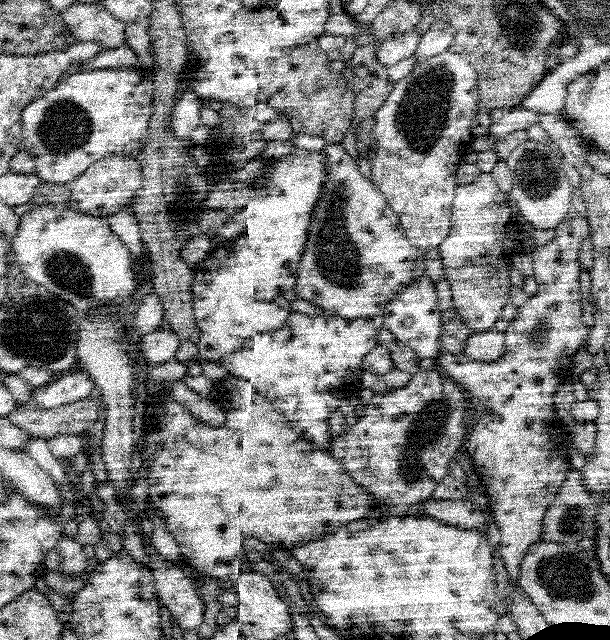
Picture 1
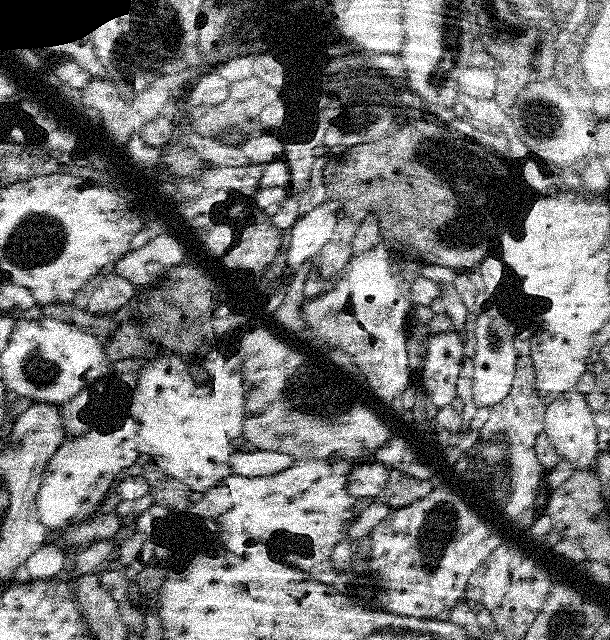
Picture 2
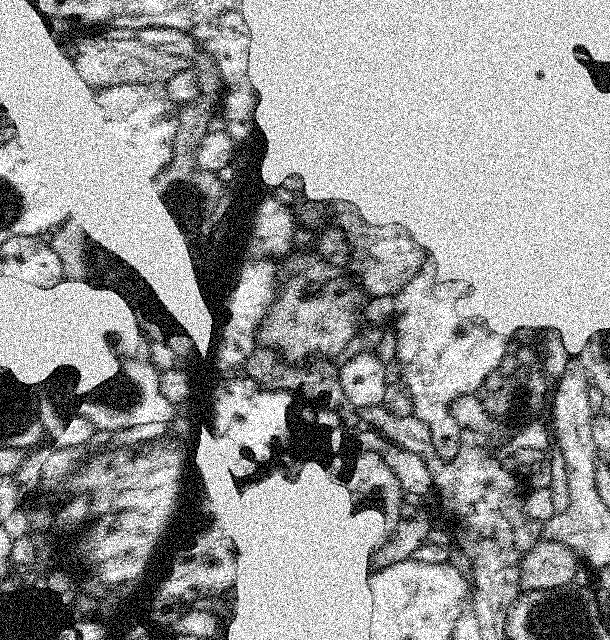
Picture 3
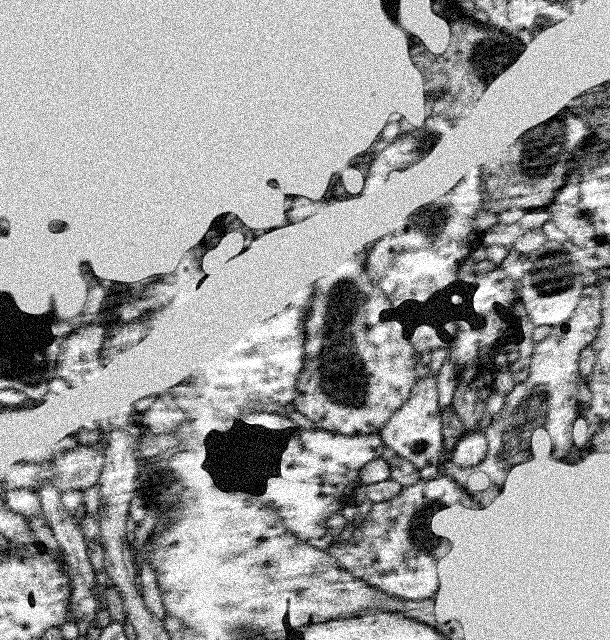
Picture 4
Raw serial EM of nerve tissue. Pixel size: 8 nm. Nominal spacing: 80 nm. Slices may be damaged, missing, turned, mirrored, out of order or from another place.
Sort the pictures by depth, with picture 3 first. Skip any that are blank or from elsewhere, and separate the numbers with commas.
3, 1, 4, 2

